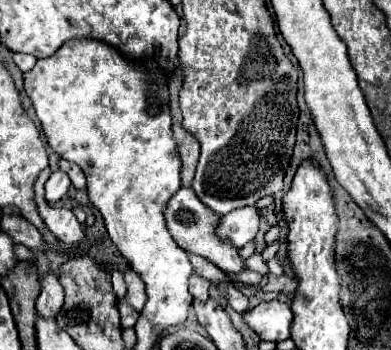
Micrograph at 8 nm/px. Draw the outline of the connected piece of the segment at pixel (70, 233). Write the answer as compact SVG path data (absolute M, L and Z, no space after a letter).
M43 170L43 174L39 174L34 184L35 202L37 202L37 210L45 222L45 226L49 228L49 232L53 232L59 240L63 240L65 244L75 244L77 240L83 238L83 228L77 222L75 214L71 210L61 210L61 208L53 208L46 202L45 183L49 178L51 170Z

